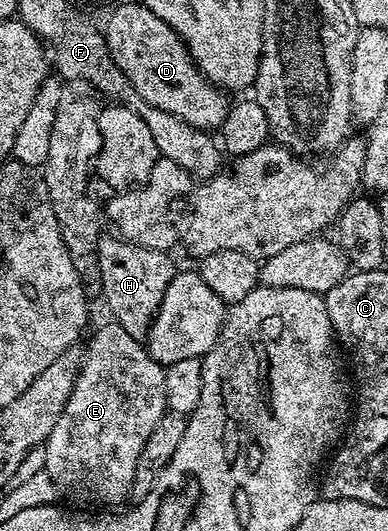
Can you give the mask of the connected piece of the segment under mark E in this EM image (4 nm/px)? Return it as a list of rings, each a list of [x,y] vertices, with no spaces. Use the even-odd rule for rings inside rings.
[[[103,326],[88,340],[87,351],[82,351],[78,373],[75,374],[75,383],[69,392],[67,402],[41,447],[42,473],[51,483],[54,493],[59,493],[64,498],[64,503],[74,504],[79,508],[107,508],[110,507],[107,506],[110,502],[125,497],[127,490],[129,494],[135,479],[135,468],[141,448],[145,446],[145,440],[149,440],[153,424],[157,424],[157,420],[165,412],[163,372],[164,367],[147,355],[140,341],[129,336],[120,326]]]

